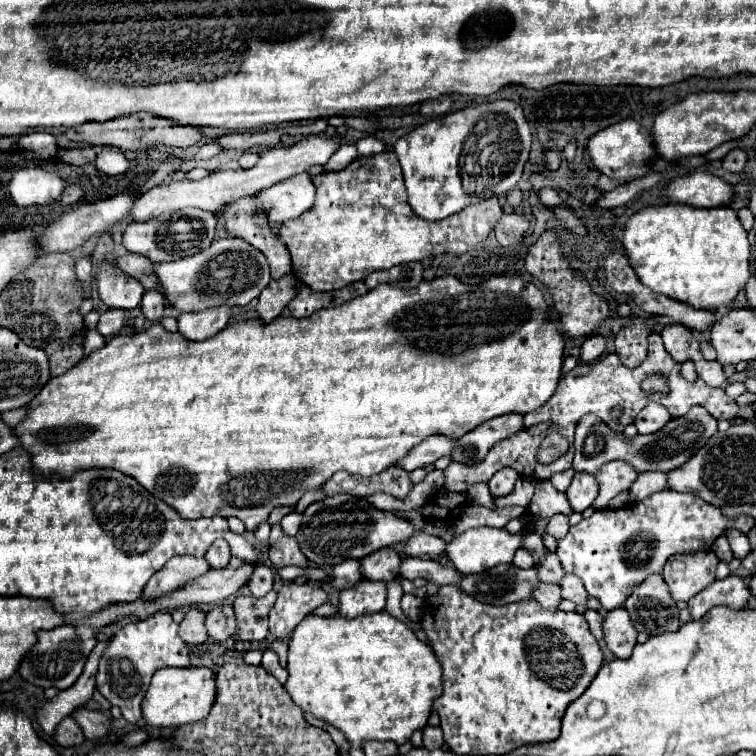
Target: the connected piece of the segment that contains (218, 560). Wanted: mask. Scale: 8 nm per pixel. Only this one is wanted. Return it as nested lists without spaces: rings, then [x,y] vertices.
[[[216,540],[216,542],[208,548],[208,552],[206,552],[204,558],[208,560],[210,568],[226,568],[226,564],[228,564],[228,560],[230,560],[230,548],[228,548],[226,540]]]

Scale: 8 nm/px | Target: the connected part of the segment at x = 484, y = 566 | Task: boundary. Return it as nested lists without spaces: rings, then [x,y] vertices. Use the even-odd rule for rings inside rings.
[[[472,528],[446,546],[450,562],[462,574],[480,574],[496,564],[512,564],[524,534],[510,534],[506,528]]]

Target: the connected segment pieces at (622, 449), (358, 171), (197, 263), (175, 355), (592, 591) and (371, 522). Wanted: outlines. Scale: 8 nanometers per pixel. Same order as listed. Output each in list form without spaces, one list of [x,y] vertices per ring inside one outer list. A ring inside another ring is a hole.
[[[692,406],[686,416],[672,418],[660,432],[642,436],[636,434],[634,438],[628,438],[624,432],[614,432],[608,424],[598,420],[596,416],[584,416],[576,426],[576,440],[574,440],[574,462],[572,468],[576,472],[588,472],[596,474],[602,464],[612,460],[624,460],[636,468],[636,472],[672,472],[680,468],[684,462],[688,462],[698,452],[698,438],[700,448],[710,440],[710,436],[716,432],[714,418],[710,412],[704,410],[704,406]]]
[[[394,152],[358,156],[344,170],[324,172],[312,180],[316,184],[314,206],[300,218],[284,222],[278,236],[290,250],[296,278],[300,276],[300,282],[316,292],[340,290],[364,280],[370,272],[386,270],[394,264],[420,262],[438,254],[466,254],[488,238],[500,214],[504,214],[498,198],[492,196],[456,212],[448,220],[424,222],[406,202],[404,180]]]
[[[240,238],[214,240],[210,248],[194,256],[186,256],[178,262],[156,264],[154,274],[164,286],[166,304],[178,308],[180,312],[198,312],[220,304],[246,306],[272,282],[266,256]]]
[[[444,276],[432,282],[420,282],[420,286],[414,290],[400,290],[390,284],[380,284],[366,296],[336,308],[316,310],[306,318],[278,316],[272,322],[260,322],[258,318],[242,320],[226,326],[222,332],[204,342],[188,340],[180,336],[180,332],[168,332],[162,324],[152,324],[148,330],[136,332],[132,336],[114,336],[104,348],[90,352],[84,360],[80,360],[80,364],[64,372],[64,376],[50,378],[40,394],[32,398],[32,404],[26,406],[26,418],[12,428],[12,436],[16,436],[20,448],[30,454],[32,472],[36,476],[60,474],[62,478],[70,478],[74,472],[88,468],[118,470],[126,476],[132,476],[148,492],[172,506],[180,518],[196,520],[204,516],[234,516],[244,522],[246,532],[254,534],[256,528],[268,520],[272,508],[294,506],[304,492],[320,488],[338,470],[346,470],[352,476],[372,476],[394,466],[396,460],[402,460],[416,444],[432,434],[460,438],[464,432],[470,432],[494,416],[510,412],[528,414],[540,408],[558,386],[562,352],[564,338],[550,322],[548,304],[542,292],[532,282],[526,282],[518,276],[496,276],[480,286],[466,286],[454,276]]]
[[[666,488],[638,504],[630,502],[620,510],[596,510],[590,518],[570,526],[568,534],[558,540],[556,556],[560,558],[566,574],[578,576],[588,594],[606,610],[612,610],[622,606],[634,586],[638,586],[646,576],[660,574],[670,556],[678,552],[710,550],[714,540],[728,528],[736,528],[746,534],[754,528],[754,518],[740,516],[732,522],[700,496],[680,494]]]
[[[336,494],[316,504],[310,504],[304,510],[296,540],[300,544],[302,554],[310,562],[322,568],[332,568],[348,558],[364,558],[380,548],[404,544],[414,534],[416,526],[408,518],[398,516],[394,512],[378,510],[364,498],[348,498],[346,494]]]

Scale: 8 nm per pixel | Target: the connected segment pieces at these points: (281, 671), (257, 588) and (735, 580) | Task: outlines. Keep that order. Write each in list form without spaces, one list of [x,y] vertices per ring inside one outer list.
[[[266,650],[266,652],[264,652],[264,656],[262,656],[262,666],[264,666],[272,676],[276,676],[282,684],[286,682],[288,672],[286,672],[286,668],[282,668],[282,666],[280,666],[280,660],[278,660],[278,654],[276,654],[276,652]]]
[[[258,564],[250,582],[248,582],[248,586],[250,586],[252,596],[256,596],[256,598],[266,596],[274,588],[274,570],[270,566]]]
[[[728,576],[724,580],[716,580],[712,586],[708,586],[700,594],[696,594],[692,600],[688,600],[688,610],[690,610],[690,616],[698,620],[714,606],[728,606],[734,610],[742,610],[748,606],[750,596],[752,594],[742,578]]]

